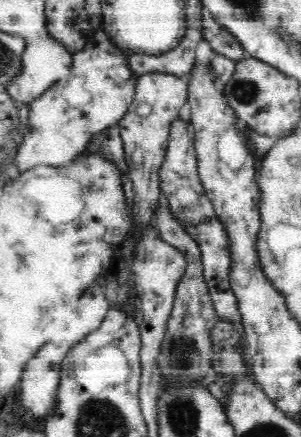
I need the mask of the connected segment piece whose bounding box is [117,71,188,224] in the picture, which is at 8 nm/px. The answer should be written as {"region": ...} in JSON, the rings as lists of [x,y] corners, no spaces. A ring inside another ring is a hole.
{"region":[[[150,71],[139,75],[136,81],[135,97],[127,115],[120,120],[117,128],[124,139],[125,155],[129,166],[126,179],[132,182],[132,193],[135,195],[135,214],[139,222],[150,222],[154,215],[157,201],[162,197],[159,190],[159,170],[164,160],[165,144],[168,140],[169,126],[172,120],[184,113],[188,100],[188,80],[185,76]],[[136,148],[142,150],[142,162],[132,162]]]}

